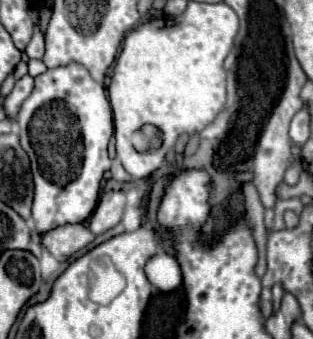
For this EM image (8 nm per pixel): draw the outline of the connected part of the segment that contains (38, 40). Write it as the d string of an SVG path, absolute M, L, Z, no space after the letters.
M36 26L36 30L34 30L34 36L32 36L32 40L30 40L30 44L26 46L26 50L24 50L24 52L28 54L28 58L42 60L42 56L44 56L44 36L40 34L38 26Z

